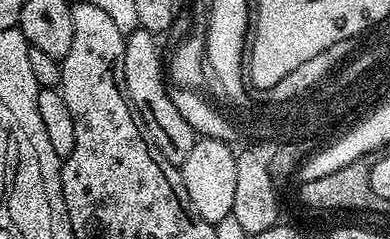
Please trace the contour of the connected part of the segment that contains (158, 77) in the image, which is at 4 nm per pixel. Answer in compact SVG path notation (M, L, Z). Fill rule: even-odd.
M138 28L124 38L126 59L124 74L126 75L126 93L132 108L142 122L147 134L151 137L158 151L170 159L170 163L182 166L186 163L186 155L194 151L194 143L198 134L192 130L190 123L182 119L178 107L174 107L174 99L166 80L166 61L160 58L160 45L157 34Z

